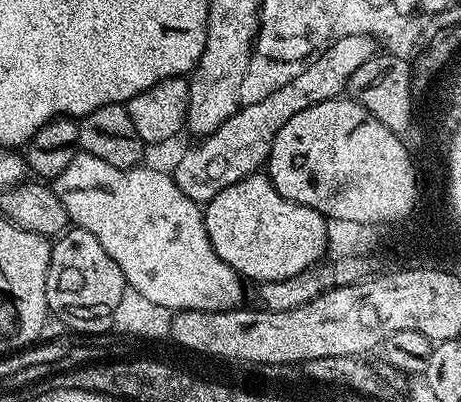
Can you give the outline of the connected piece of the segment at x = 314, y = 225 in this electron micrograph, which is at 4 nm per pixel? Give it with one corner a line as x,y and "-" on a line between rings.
267,174
248,175
242,181
222,189
218,197
214,197
203,208
206,233
210,237
210,245
214,245
214,253
236,270
237,275
245,280
257,279
257,284
280,282
292,278
308,268
318,264
325,258
328,250
327,218
314,209
301,203
290,201
274,189

